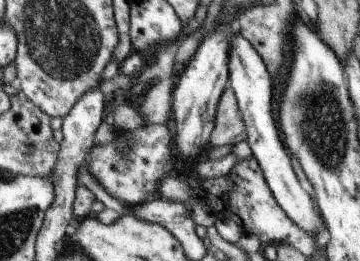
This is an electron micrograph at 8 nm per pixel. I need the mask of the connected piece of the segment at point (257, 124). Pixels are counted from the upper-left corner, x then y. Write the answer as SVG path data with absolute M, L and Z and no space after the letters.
M238 31L229 39L227 57L228 87L235 95L243 122L245 123L248 143L252 157L257 161L263 173L266 185L274 199L292 220L292 223L314 239L324 241L327 233L319 213L314 212L309 193L298 183L291 166L289 153L278 139L274 117L270 113L270 77L264 69L262 58Z

